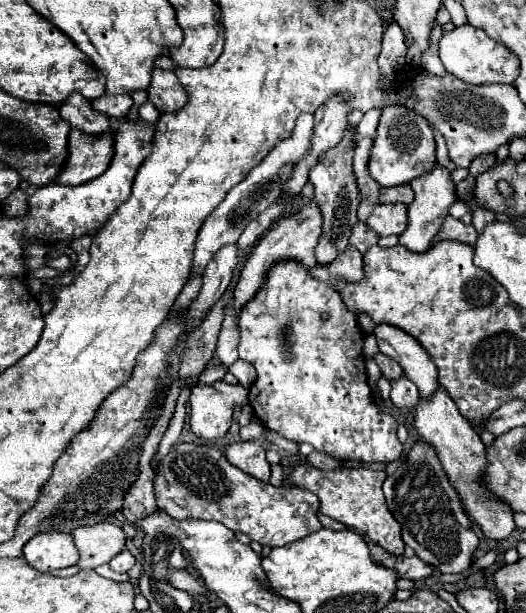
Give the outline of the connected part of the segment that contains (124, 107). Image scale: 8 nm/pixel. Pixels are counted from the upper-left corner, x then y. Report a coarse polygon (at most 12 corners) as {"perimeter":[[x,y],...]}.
{"perimeter":[[105,94],[91,106],[111,118],[125,118],[133,106],[129,94]]}

